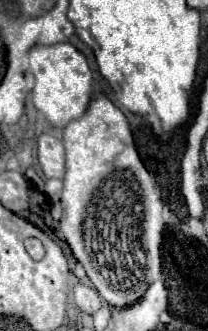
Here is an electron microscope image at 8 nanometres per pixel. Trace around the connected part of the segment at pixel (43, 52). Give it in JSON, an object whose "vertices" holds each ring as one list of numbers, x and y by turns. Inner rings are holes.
{"vertices":[[55,43,55,45,33,45,27,53,29,71,35,77,35,87,31,91,33,105,51,121,55,127,65,127,69,121,79,119,87,103,91,101,91,69,87,65,85,55,73,47,71,43]]}

